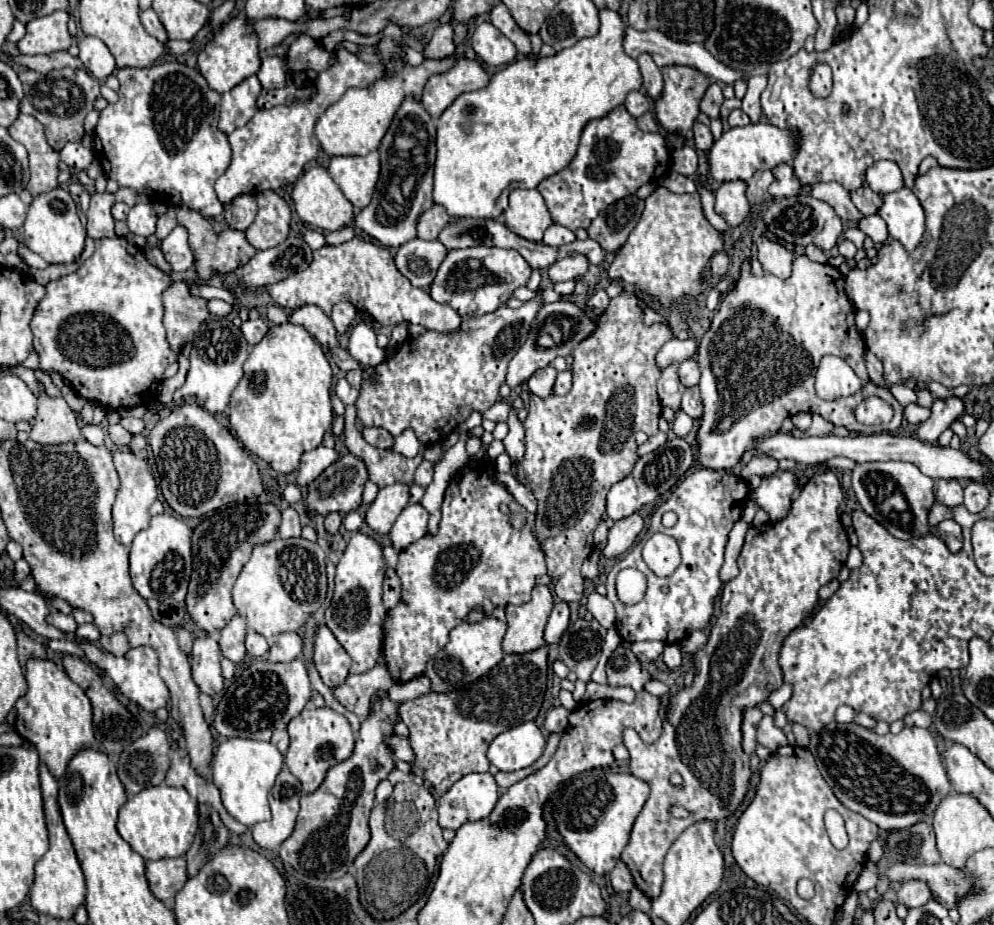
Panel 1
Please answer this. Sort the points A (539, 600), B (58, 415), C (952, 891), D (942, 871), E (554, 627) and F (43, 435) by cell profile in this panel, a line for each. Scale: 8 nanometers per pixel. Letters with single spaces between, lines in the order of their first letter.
A
B F
C D
E

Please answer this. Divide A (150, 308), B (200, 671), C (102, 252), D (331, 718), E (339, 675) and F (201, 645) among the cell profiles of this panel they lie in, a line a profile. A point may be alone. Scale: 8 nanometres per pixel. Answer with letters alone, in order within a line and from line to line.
A C
B F
D
E

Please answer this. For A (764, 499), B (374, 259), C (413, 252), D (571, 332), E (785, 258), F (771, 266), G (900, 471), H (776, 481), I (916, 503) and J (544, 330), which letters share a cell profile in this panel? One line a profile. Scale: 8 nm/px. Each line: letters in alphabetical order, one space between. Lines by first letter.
A H
B
C
D J
E F
G I

